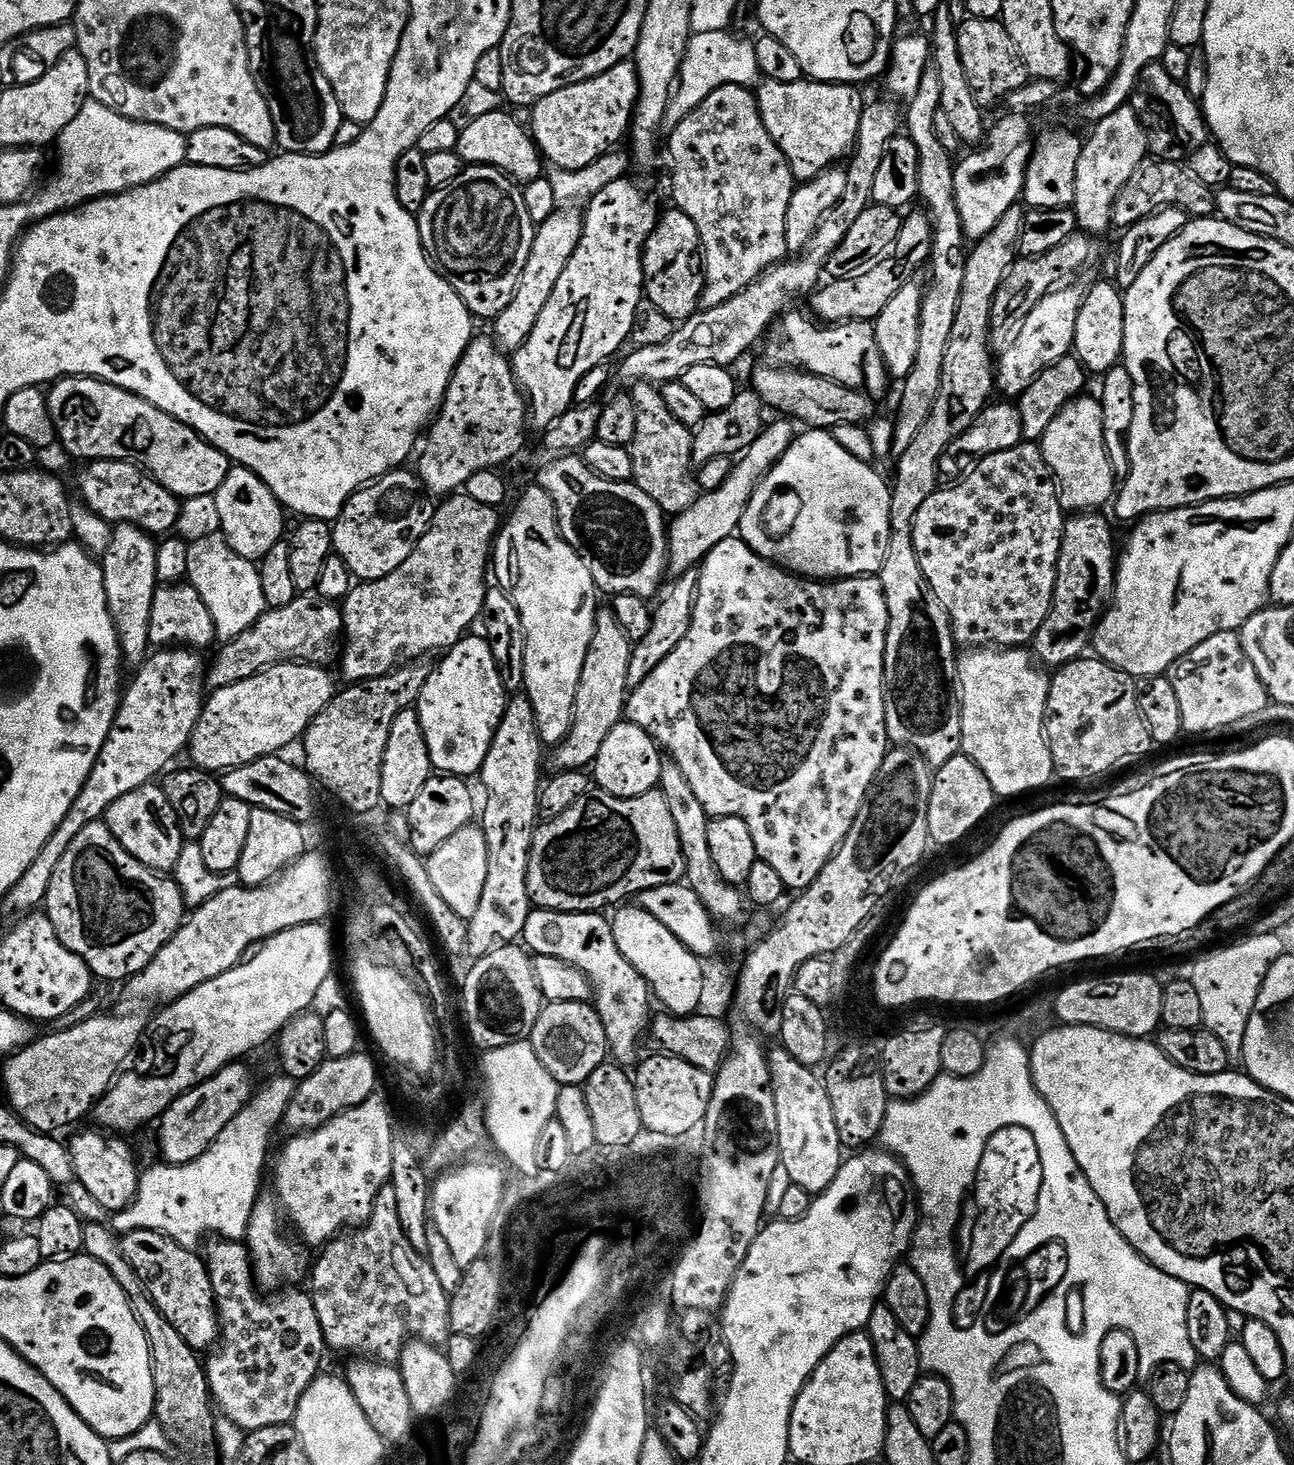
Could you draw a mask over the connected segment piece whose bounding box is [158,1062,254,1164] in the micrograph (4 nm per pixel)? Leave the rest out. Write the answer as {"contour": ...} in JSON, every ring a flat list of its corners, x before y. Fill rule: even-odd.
{"contour":[[237,1062,227,1064,218,1074,214,1074,208,1080,183,1092,174,1103,164,1111,164,1115,158,1121,160,1127,160,1152,165,1161,170,1164,185,1164,194,1162,206,1149,212,1145,238,1118,240,1111,250,1103,254,1095,252,1088,252,1072,247,1068,247,1063]]}

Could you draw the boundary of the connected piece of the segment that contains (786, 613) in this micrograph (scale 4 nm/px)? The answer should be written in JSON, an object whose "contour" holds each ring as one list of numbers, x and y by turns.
{"contour":[[739,535,718,542,718,546,714,546,714,550,710,550,710,554,705,556,699,565,698,575,700,577,700,586,696,595,694,618,690,622,690,630,686,630,686,638,682,638,682,642,678,642,678,646,668,655,666,662,662,662,662,666,658,666,658,670,654,670,654,674,650,674,650,678,646,678,646,682,637,684,631,689,626,705,627,719,642,730,650,733,653,740,675,762,678,770,682,770,682,774,686,774,686,782,690,782,690,787,694,789,694,795,698,797,698,802,702,802,702,806,710,818,733,816,734,818,742,818,742,822,746,822,746,826,750,826,750,834,754,838,757,857,770,862,770,866,774,866,774,870,782,878,785,889,792,890,792,888,796,888,795,890,803,890,809,888,818,878,818,874,822,874,822,870,833,863,835,854,842,846,842,842,848,837,852,827,857,824,858,814,864,811,864,803,868,801,868,791,871,790,872,784,876,781,878,770,882,770,882,762,887,758,890,751,890,741,886,730,886,706,884,705,884,655,886,654,886,638,888,637,888,603,886,602,884,587,875,575,850,576,831,582,801,578,784,571,777,564,772,564,766,558,759,556,749,544,745,544,740,539]]}

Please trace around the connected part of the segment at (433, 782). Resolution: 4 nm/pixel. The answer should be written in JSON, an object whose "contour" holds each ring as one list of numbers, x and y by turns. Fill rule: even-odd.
{"contour":[[434,774,422,786,418,798,406,809,409,820,409,838,407,843,421,858,432,855,438,846,442,846,448,838,454,838,463,828,469,827,478,816,478,800,472,797,472,788,467,779,459,776]]}

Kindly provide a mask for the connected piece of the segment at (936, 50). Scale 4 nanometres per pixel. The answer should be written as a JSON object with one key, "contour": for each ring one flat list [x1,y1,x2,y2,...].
{"contour":[[942,6,932,15,931,63,938,74,938,83,942,86,940,110,942,119,954,126,954,134,961,145,980,146,986,140,985,113,974,102,974,94,970,90,970,82,966,82,966,69,962,66,962,54,958,54,958,38,956,37,957,21,952,21,952,12,948,6]]}

